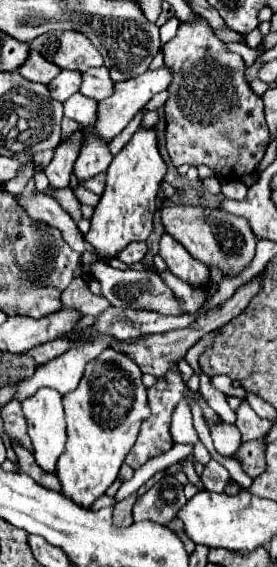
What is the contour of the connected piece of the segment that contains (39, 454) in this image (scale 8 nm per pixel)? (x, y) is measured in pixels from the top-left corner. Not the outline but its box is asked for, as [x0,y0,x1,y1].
[23,389,65,473]

